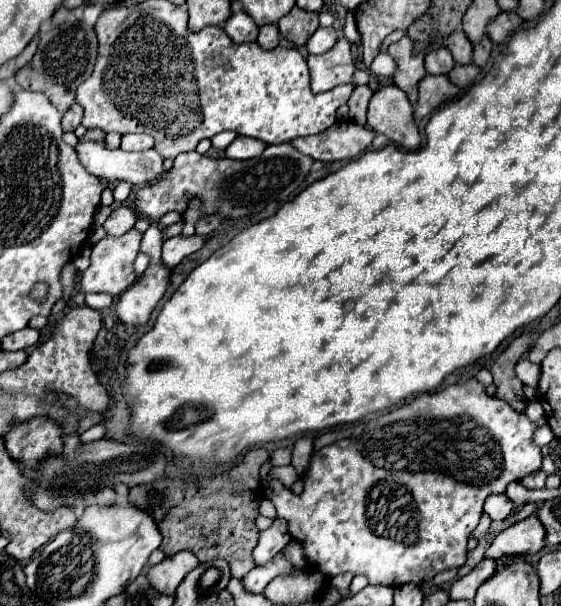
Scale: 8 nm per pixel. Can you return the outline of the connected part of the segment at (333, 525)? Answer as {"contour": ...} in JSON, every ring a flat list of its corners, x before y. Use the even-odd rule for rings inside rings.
{"contour":[[471,378,465,382,453,384,453,386,447,386,439,392,421,394,411,404,391,410,387,414,381,414,379,418,373,418,359,438,345,438,345,440,333,442,333,444,317,450,311,458,309,470,303,476,303,492,299,496,295,496,280,481,269,481,269,487,273,491,271,502,277,510,277,516,287,520,289,534,301,542,309,562,315,568,319,566,317,570,321,570,325,576,333,578,343,572,353,572,353,574,365,574,369,578,369,584,383,584,383,586,401,586,407,582,423,584,423,582,433,580,433,576,441,570,459,568,465,564,467,540,469,540,471,532,475,530,475,526,479,524,479,518,483,514,483,502,487,496,491,496,495,492,505,492,507,484,517,482,519,478,541,470,543,456,541,456,541,448,533,444,533,434,535,434,535,424,525,414,513,412,513,408,505,400,499,400,497,396,487,396,485,386,479,380]]}

